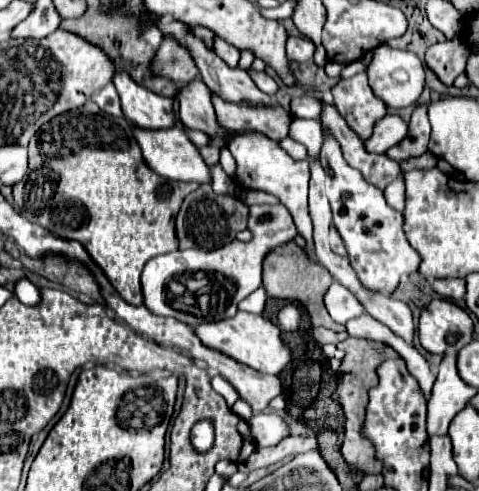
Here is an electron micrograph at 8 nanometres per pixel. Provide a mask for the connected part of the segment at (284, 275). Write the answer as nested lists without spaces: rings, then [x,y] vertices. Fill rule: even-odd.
[[[286,242],[280,248],[274,248],[264,256],[264,290],[270,298],[288,300],[288,302],[300,300],[300,304],[304,306],[304,310],[310,316],[312,326],[324,326],[324,328],[330,328],[334,332],[344,332],[346,328],[342,324],[336,324],[328,316],[324,302],[322,302],[322,296],[328,290],[330,282],[332,282],[330,272],[324,266],[320,266],[318,262],[310,262],[304,256],[304,250],[298,248],[294,242]]]

